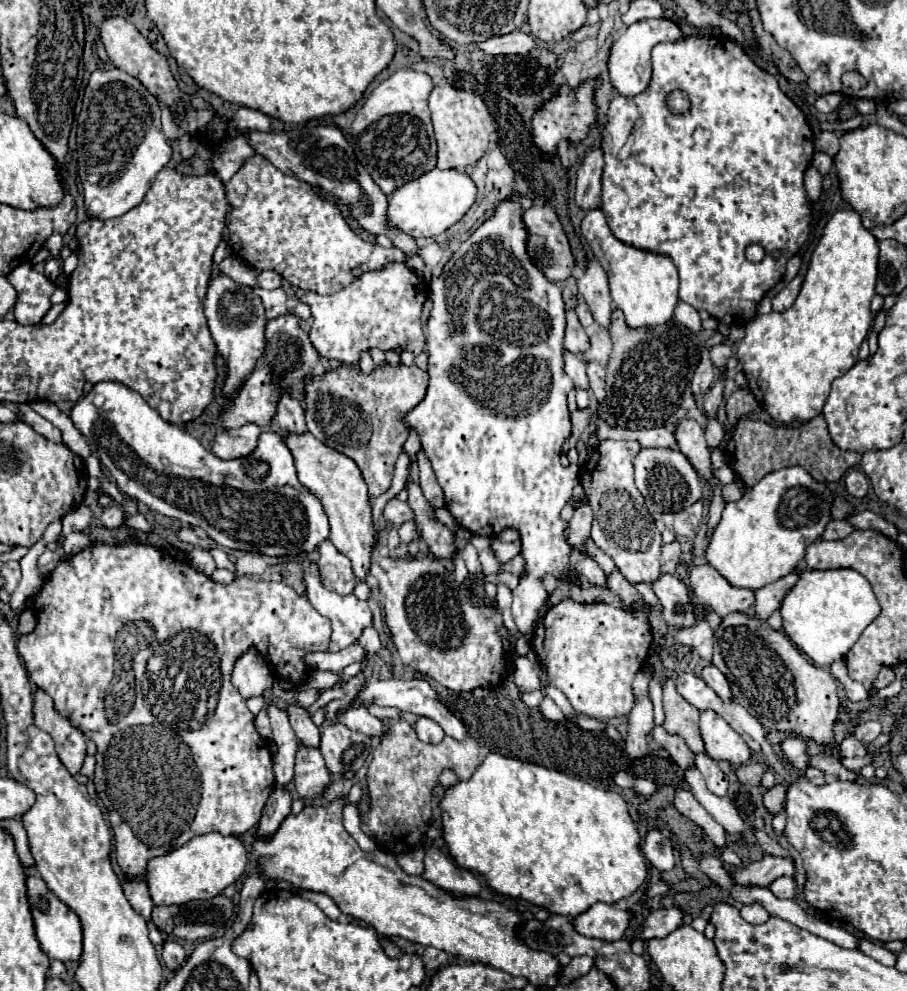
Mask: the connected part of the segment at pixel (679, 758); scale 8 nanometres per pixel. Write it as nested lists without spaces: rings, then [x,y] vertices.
[[[656,726],[656,728],[652,730],[652,738],[670,752],[672,760],[674,760],[682,770],[688,770],[688,768],[696,766],[696,754],[686,746],[686,742],[684,742],[680,736],[670,736],[668,732],[664,732],[662,726]]]

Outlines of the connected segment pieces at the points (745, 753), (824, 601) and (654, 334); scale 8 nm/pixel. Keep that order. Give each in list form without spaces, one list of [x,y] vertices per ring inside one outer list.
[[[706,710],[700,714],[700,732],[706,744],[706,752],[712,758],[728,760],[734,766],[750,762],[752,754],[748,744],[716,712]]]
[[[852,568],[802,570],[780,606],[784,632],[816,666],[830,666],[844,660],[864,628],[880,614],[878,610],[880,606],[868,580]]]
[[[620,310],[612,312],[610,322],[612,354],[606,368],[606,398],[596,410],[578,410],[576,422],[582,422],[584,430],[590,422],[604,416],[604,422],[618,428],[656,428],[666,424],[676,424],[682,418],[694,418],[700,426],[706,426],[706,416],[696,408],[690,380],[700,362],[700,342],[698,336],[670,320],[656,328],[632,330],[624,322]]]

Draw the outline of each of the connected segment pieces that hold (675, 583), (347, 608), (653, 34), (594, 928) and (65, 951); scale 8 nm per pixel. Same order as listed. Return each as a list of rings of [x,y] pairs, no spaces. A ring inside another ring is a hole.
[[[662,574],[650,586],[662,604],[662,616],[670,626],[684,628],[696,622],[694,604],[690,600],[688,586],[678,576]]]
[[[310,564],[306,574],[304,574],[304,582],[306,582],[306,594],[308,594],[308,600],[310,604],[326,618],[330,618],[332,622],[332,640],[330,640],[330,652],[338,652],[346,646],[350,646],[352,642],[358,642],[358,638],[362,636],[364,628],[372,626],[372,612],[368,608],[368,604],[364,600],[358,600],[354,594],[348,594],[348,596],[342,596],[342,594],[336,594],[332,590],[326,590],[322,580],[320,580],[320,572],[316,568],[316,564]]]
[[[662,18],[662,20],[640,20],[632,26],[628,26],[612,44],[610,58],[608,58],[608,72],[610,72],[610,82],[612,86],[622,94],[622,96],[636,96],[648,88],[650,74],[652,74],[652,64],[650,64],[650,52],[658,42],[674,42],[680,40],[682,32],[676,26],[676,22]]]
[[[594,904],[574,920],[574,928],[582,936],[616,942],[626,934],[630,920],[632,914],[628,910],[618,910],[610,904]]]
[[[28,876],[26,880],[28,886],[28,900],[34,916],[34,926],[36,926],[36,938],[42,946],[42,950],[50,956],[50,960],[58,958],[62,962],[78,962],[82,956],[82,924],[76,912],[72,912],[64,902],[60,902],[44,884],[42,878],[38,876]]]

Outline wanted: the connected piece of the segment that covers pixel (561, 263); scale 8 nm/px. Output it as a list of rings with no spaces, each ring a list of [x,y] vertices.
[[[548,204],[546,206],[532,206],[522,212],[522,220],[524,220],[524,228],[528,232],[526,248],[528,248],[528,256],[530,256],[532,264],[536,264],[536,268],[540,268],[550,282],[566,280],[572,274],[574,258],[572,258],[568,238],[562,230],[562,224],[558,222],[556,212]]]

